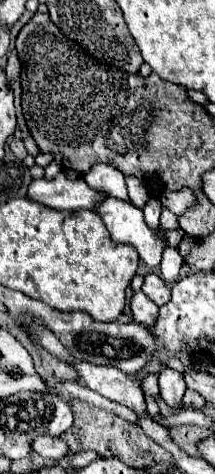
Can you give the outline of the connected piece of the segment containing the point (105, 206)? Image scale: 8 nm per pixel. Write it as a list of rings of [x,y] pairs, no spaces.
[[[106,197],[106,199],[96,207],[96,213],[100,215],[100,219],[104,221],[106,229],[110,231],[110,237],[112,237],[114,241],[118,241],[118,243],[130,243],[130,245],[134,245],[134,247],[138,249],[138,255],[142,257],[142,261],[144,261],[148,267],[152,267],[152,269],[156,269],[156,267],[160,265],[164,249],[166,249],[166,247],[178,247],[180,239],[184,237],[182,231],[168,231],[168,229],[164,229],[164,227],[160,227],[158,233],[152,231],[152,229],[146,225],[146,221],[144,221],[144,213],[142,213],[140,209],[136,209],[132,203],[126,203],[126,201],[122,201],[122,199]]]

